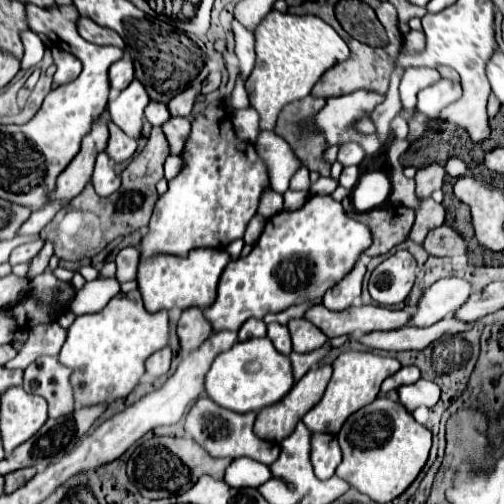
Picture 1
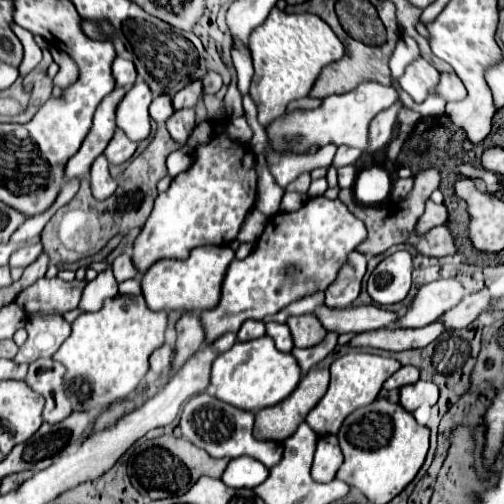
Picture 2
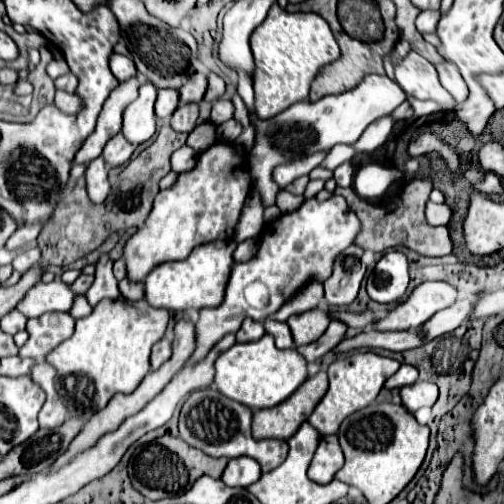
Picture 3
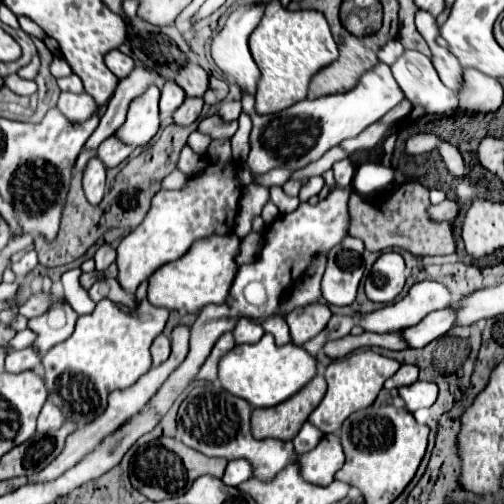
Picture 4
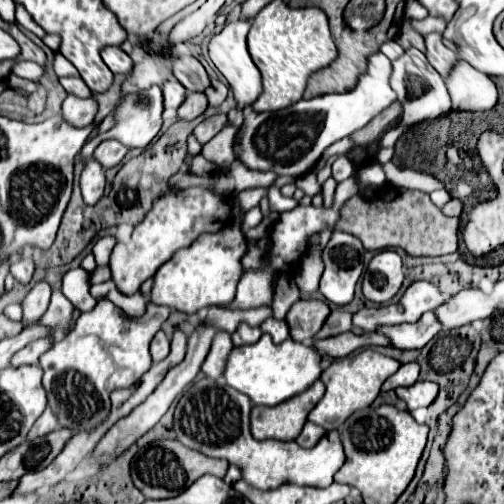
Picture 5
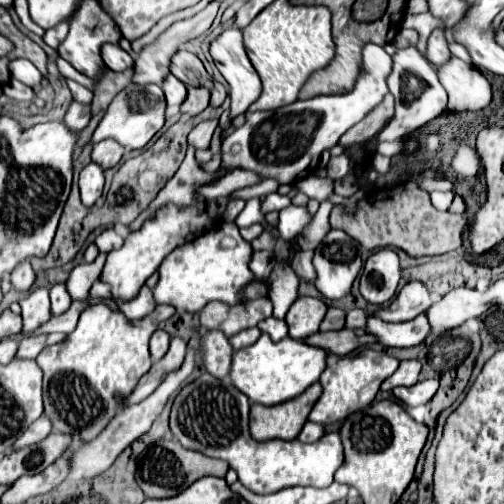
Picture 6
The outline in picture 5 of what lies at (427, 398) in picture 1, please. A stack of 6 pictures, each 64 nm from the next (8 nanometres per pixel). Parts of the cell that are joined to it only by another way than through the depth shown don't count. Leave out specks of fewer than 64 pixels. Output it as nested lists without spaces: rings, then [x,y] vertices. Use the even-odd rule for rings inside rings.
[[[416,382],[414,386],[408,388],[396,388],[396,394],[400,400],[406,402],[408,410],[420,408],[420,406],[430,406],[438,394],[438,384],[436,382]]]

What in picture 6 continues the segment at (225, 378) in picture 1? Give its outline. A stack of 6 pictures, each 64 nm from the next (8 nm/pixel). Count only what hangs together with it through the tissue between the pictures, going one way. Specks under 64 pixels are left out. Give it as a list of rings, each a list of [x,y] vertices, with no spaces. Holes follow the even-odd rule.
[[[262,334],[256,344],[242,348],[234,354],[230,378],[232,384],[250,398],[250,402],[274,406],[292,400],[294,396],[300,396],[308,386],[312,386],[312,382],[320,378],[324,368],[326,368],[324,350],[308,346],[302,340],[294,340],[290,336],[286,336],[280,342],[272,342],[268,334]]]

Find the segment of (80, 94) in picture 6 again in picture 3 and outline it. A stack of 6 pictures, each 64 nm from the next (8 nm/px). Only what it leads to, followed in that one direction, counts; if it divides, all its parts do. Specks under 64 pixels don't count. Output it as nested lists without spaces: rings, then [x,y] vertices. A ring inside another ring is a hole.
[[[68,72],[68,74],[60,76],[60,78],[56,78],[56,88],[58,90],[66,90],[66,92],[76,92],[78,78],[72,72]]]

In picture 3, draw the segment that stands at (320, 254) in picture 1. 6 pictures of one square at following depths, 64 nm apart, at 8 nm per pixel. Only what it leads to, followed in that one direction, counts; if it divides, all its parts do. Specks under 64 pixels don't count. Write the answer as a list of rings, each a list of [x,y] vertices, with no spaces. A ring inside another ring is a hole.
[[[332,194],[324,202],[318,202],[314,198],[304,200],[298,210],[282,214],[280,218],[268,222],[260,236],[262,242],[258,254],[244,264],[234,264],[224,302],[216,308],[200,310],[200,318],[196,322],[196,350],[192,352],[186,366],[198,364],[222,336],[236,332],[244,318],[264,322],[306,282],[324,282],[332,272],[332,260],[338,252],[354,242],[358,230],[358,218],[348,208],[346,200],[338,194]]]

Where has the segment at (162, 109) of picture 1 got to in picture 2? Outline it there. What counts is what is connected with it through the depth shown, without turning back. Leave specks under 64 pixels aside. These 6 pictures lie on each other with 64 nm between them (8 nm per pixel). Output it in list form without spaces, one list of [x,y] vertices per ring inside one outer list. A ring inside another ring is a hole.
[[[160,94],[152,100],[152,106],[150,106],[150,116],[156,120],[156,122],[166,122],[170,116],[174,114],[174,106],[172,106],[172,98],[168,94]]]

